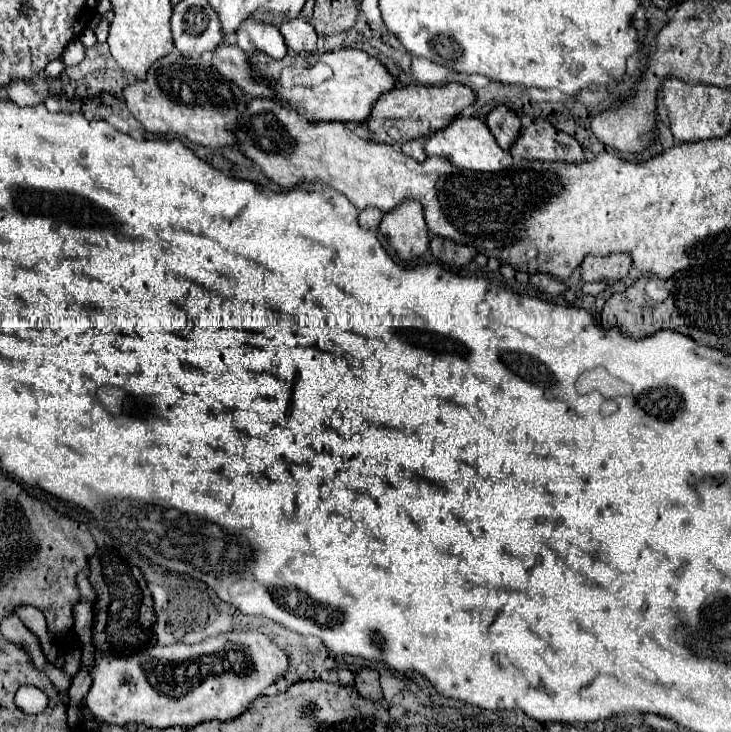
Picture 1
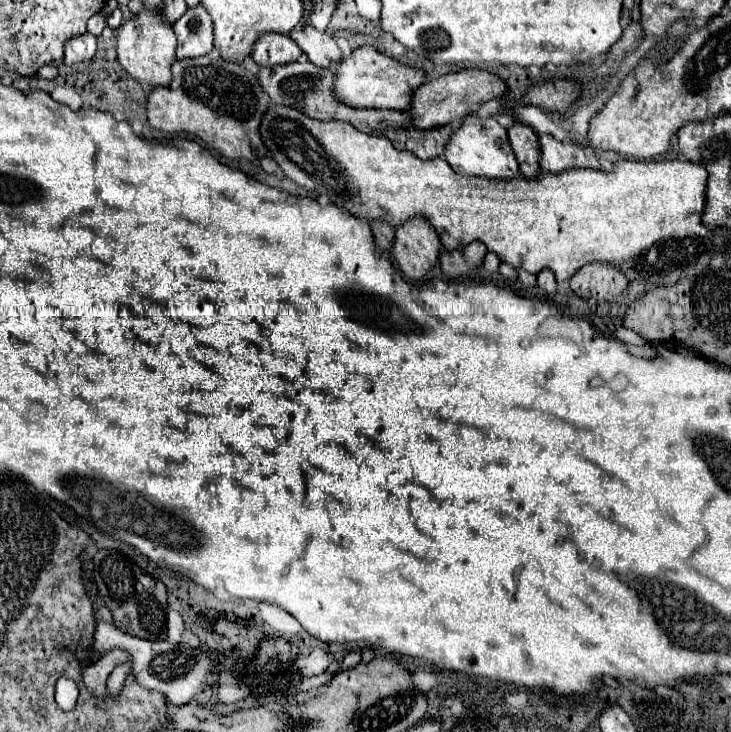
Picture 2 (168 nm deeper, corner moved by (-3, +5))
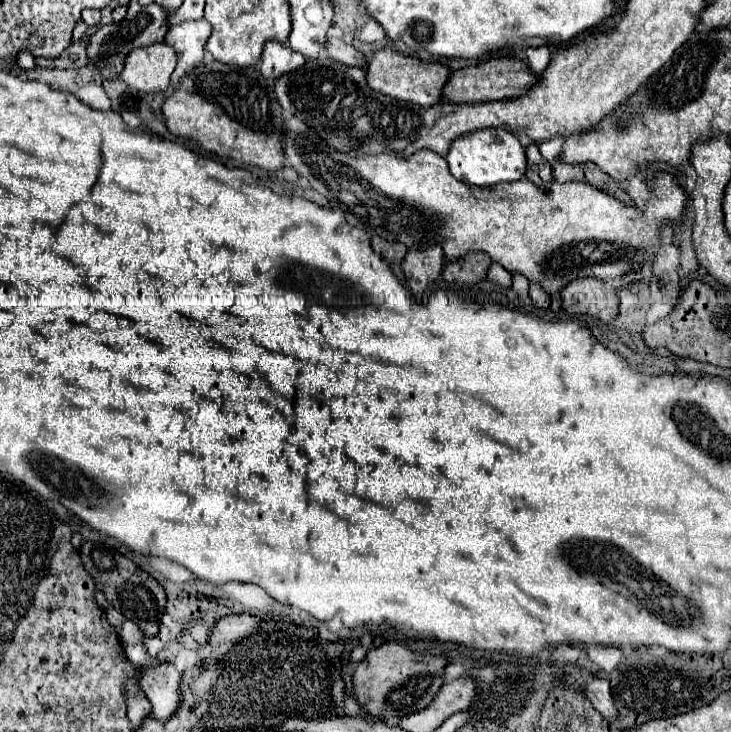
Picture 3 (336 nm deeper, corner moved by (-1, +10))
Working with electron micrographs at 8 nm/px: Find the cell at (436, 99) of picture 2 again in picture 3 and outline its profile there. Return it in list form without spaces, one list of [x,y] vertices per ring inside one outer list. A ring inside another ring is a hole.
[[[493,58],[475,66],[467,66],[461,70],[455,70],[447,84],[443,86],[443,100],[447,102],[463,102],[463,104],[475,104],[475,102],[489,102],[499,98],[515,98],[525,94],[535,84],[535,76],[529,72],[529,68],[515,60],[515,58]]]

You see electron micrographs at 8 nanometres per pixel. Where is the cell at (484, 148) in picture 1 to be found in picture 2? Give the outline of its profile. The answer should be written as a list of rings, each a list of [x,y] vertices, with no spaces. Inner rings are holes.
[[[471,115],[467,117],[451,135],[447,147],[445,147],[445,161],[451,165],[451,169],[465,177],[487,177],[487,179],[515,179],[519,177],[519,163],[515,159],[515,153],[509,145],[507,129],[501,127],[495,117],[479,117]]]

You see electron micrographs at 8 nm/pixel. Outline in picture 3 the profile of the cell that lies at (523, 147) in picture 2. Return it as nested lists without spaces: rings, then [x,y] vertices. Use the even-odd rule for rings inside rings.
[[[537,144],[527,146],[527,178],[533,184],[537,184],[539,188],[547,188],[549,182],[553,180],[551,164],[543,158],[543,154],[537,148]]]

